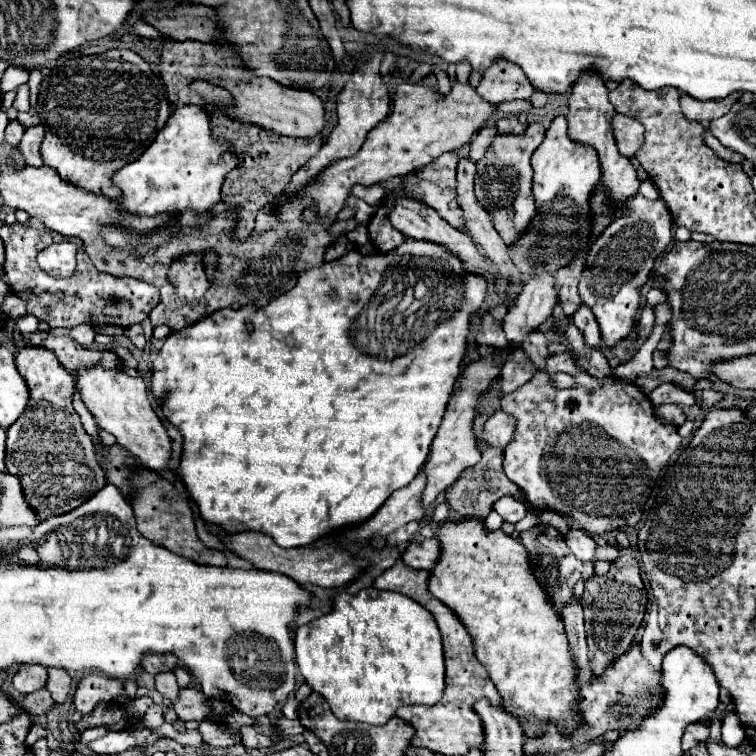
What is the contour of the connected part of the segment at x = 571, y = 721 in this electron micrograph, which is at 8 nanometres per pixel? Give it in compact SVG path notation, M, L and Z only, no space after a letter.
M478 517L446 521L440 525L436 537L440 541L440 557L434 569L430 569L428 591L454 609L454 613L466 623L466 629L474 639L476 657L488 669L492 683L504 699L504 709L520 719L526 737L538 737L548 721L554 721L560 729L570 733L580 725L580 715L576 711L580 695L576 685L576 665L568 651L562 619L552 613L548 597L544 597L540 585L536 585L524 545L520 545L516 537L506 535L502 529L488 531Z

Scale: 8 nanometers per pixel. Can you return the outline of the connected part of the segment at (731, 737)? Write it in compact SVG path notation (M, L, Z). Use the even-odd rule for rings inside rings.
M734 712L724 717L721 725L721 739L728 747L737 747L745 739L742 722Z

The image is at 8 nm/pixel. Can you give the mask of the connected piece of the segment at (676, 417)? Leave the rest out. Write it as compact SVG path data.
M658 405L656 413L660 413L664 421L672 421L672 425L678 425L678 427L686 421L686 415L678 405Z

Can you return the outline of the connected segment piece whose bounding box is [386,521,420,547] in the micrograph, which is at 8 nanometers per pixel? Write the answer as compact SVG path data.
M412 521L412 523L408 523L406 527L394 531L394 533L386 539L386 545L388 545L388 547L396 547L396 545L400 545L400 543L408 543L408 541L412 541L412 537L418 533L418 529L420 529L420 523L418 523L418 521Z

